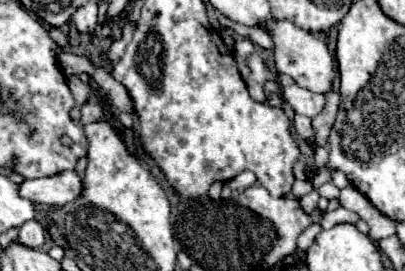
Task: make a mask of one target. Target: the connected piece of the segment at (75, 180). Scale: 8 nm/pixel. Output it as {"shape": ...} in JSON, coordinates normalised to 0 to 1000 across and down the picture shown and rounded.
{"shape":[[[143,635],[104,657],[69,657],[44,686],[44,716],[69,731],[74,745],[119,753],[119,760],[158,760],[178,745],[202,708],[202,664],[188,635]]]}

